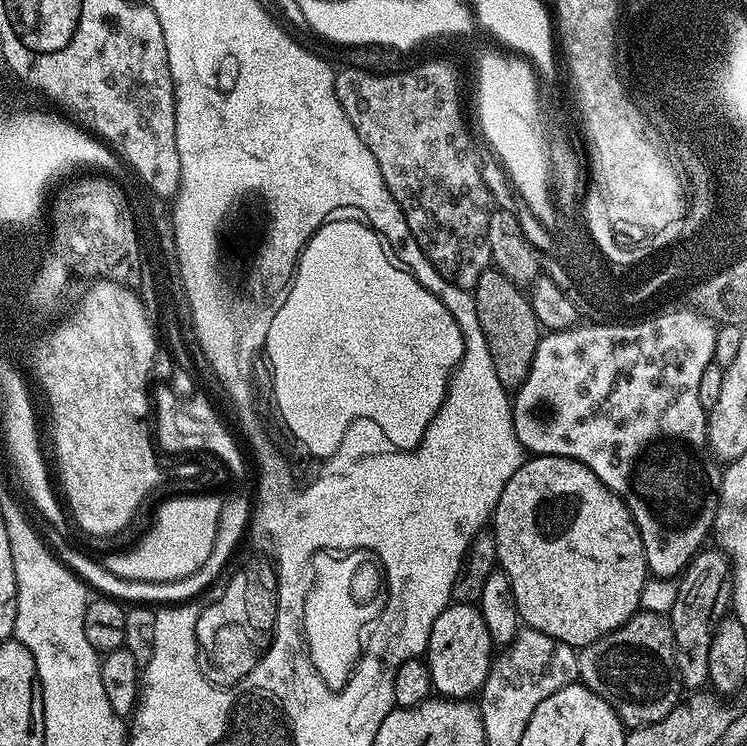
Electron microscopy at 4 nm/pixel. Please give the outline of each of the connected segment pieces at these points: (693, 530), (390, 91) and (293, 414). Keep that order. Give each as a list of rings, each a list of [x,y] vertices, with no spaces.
[[[664,316],[664,320],[656,320],[656,324],[644,324],[644,328],[633,328],[632,325],[588,324],[567,328],[564,332],[548,332],[541,335],[534,362],[530,366],[530,374],[526,382],[522,382],[522,386],[515,389],[512,400],[514,434],[523,448],[538,456],[565,456],[582,462],[590,470],[594,470],[594,474],[598,474],[600,481],[610,490],[614,490],[614,494],[624,499],[644,543],[648,571],[656,578],[674,578],[683,573],[692,557],[705,547],[704,539],[707,536],[709,539],[716,523],[722,472],[719,467],[715,468],[715,463],[708,464],[708,422],[706,410],[702,402],[698,402],[698,382],[702,382],[702,370],[706,370],[706,366],[713,363],[716,331],[715,328],[708,328],[704,320],[692,320],[692,316]]]
[[[428,64],[428,68],[420,68],[420,72],[408,72],[408,76],[390,75],[388,80],[372,80],[372,76],[360,76],[360,72],[344,72],[344,76],[340,76],[340,79],[336,81],[336,97],[342,110],[346,110],[346,118],[350,118],[354,130],[358,130],[358,138],[362,138],[370,154],[374,154],[378,162],[378,170],[382,170],[382,178],[394,202],[398,202],[406,218],[406,226],[410,226],[410,234],[414,234],[426,258],[430,258],[438,274],[442,274],[442,278],[446,278],[454,286],[469,290],[475,289],[478,278],[482,278],[482,274],[492,264],[488,227],[494,211],[494,201],[492,195],[486,190],[486,182],[480,173],[480,164],[472,161],[472,148],[468,148],[468,136],[464,136],[464,124],[460,124],[460,112],[456,112],[456,76],[452,76],[452,72],[444,68],[444,64]]]
[[[324,224],[300,252],[300,261],[296,264],[296,274],[292,277],[288,296],[274,314],[274,318],[268,321],[268,333],[264,339],[262,352],[266,357],[267,367],[268,364],[272,367],[272,396],[276,399],[276,408],[280,411],[285,426],[292,431],[292,436],[301,449],[311,453],[323,453],[331,452],[336,446],[347,421],[361,414],[375,417],[380,421],[384,431],[397,443],[403,445],[416,443],[421,429],[426,428],[444,401],[448,382],[464,353],[464,339],[458,322],[450,318],[450,310],[446,310],[446,306],[442,306],[442,302],[438,302],[438,298],[434,298],[434,294],[430,294],[430,290],[423,288],[405,268],[397,266],[384,248],[383,239],[373,228],[356,224]]]

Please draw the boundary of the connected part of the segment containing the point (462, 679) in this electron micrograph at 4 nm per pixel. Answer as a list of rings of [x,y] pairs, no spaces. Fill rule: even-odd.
[[[476,604],[448,605],[438,614],[434,630],[430,630],[430,642],[426,653],[426,663],[430,670],[433,689],[441,697],[466,700],[475,697],[484,687],[488,669],[494,659],[494,643],[487,629],[483,614]]]

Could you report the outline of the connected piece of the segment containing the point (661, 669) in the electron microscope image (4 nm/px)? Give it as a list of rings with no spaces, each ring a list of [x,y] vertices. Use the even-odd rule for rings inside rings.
[[[637,611],[622,627],[579,649],[578,655],[579,683],[602,697],[618,714],[625,729],[662,722],[662,718],[666,718],[666,714],[670,714],[682,699],[672,625],[663,615]]]

